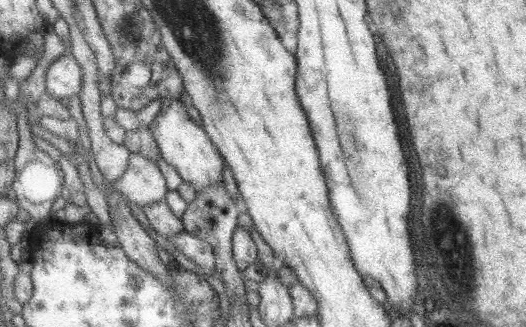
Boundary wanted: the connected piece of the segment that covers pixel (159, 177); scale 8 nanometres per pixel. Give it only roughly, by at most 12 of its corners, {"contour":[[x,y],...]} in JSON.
{"contour":[[134,152],[114,185],[141,208],[170,192],[157,163]]}

